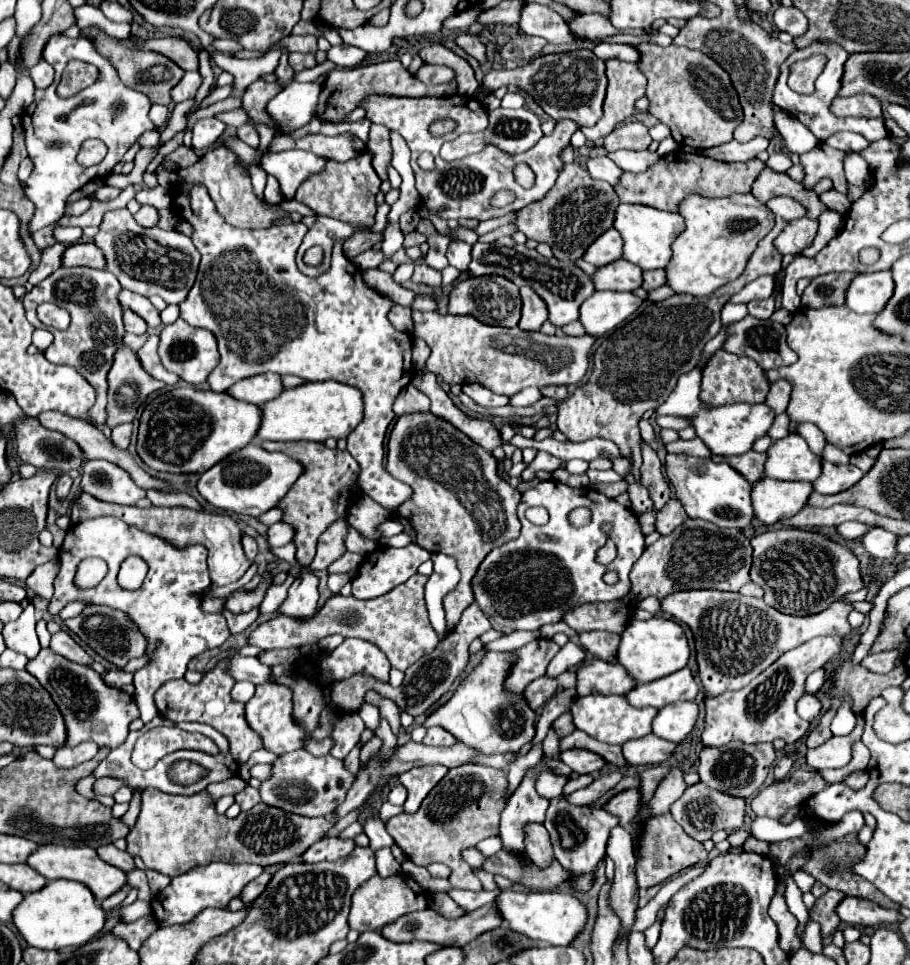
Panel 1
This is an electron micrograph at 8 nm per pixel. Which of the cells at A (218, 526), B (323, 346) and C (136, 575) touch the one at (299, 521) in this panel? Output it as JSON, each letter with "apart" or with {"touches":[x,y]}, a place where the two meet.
{"A":"apart","B":{"touches":[358,465]},"C":"apart"}

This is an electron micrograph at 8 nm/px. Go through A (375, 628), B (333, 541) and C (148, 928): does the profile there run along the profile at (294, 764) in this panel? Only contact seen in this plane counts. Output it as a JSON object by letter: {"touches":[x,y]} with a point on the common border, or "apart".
{"A":"apart","B":"apart","C":"apart"}

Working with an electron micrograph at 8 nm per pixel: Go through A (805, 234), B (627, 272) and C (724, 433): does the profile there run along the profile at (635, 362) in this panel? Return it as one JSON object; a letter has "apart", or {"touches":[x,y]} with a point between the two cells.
{"A":{"touches":[780,233]},"B":"apart","C":{"touches":[674,387]}}

